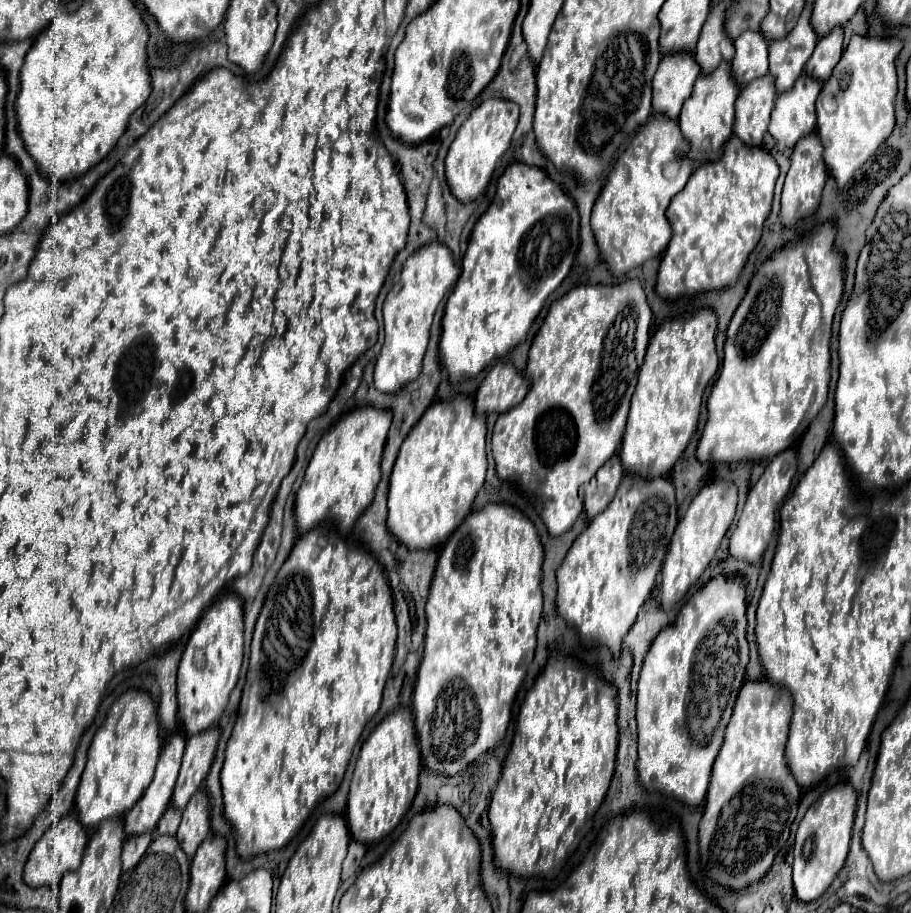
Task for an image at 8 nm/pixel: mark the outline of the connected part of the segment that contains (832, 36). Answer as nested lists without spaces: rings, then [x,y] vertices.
[[[835,27],[835,31],[819,39],[811,59],[807,61],[805,73],[815,75],[815,79],[819,81],[825,81],[831,75],[833,67],[839,63],[841,53],[843,53],[843,29]]]

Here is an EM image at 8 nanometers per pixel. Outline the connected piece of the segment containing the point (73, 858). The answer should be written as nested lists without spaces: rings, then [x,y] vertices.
[[[69,813],[63,819],[59,819],[33,847],[25,865],[25,883],[31,887],[57,883],[65,871],[73,871],[75,867],[79,867],[79,859],[83,855],[87,839],[89,839],[89,833],[85,827],[81,827],[75,813]]]

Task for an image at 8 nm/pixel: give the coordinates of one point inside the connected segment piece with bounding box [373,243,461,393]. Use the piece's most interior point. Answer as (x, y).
(428, 274)

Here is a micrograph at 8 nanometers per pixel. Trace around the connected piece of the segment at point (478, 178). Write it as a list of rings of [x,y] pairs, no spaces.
[[[487,99],[459,127],[457,137],[451,143],[445,159],[447,183],[459,201],[473,201],[485,191],[497,161],[511,145],[511,137],[517,127],[517,121],[519,121],[517,103],[505,101],[505,99]]]

